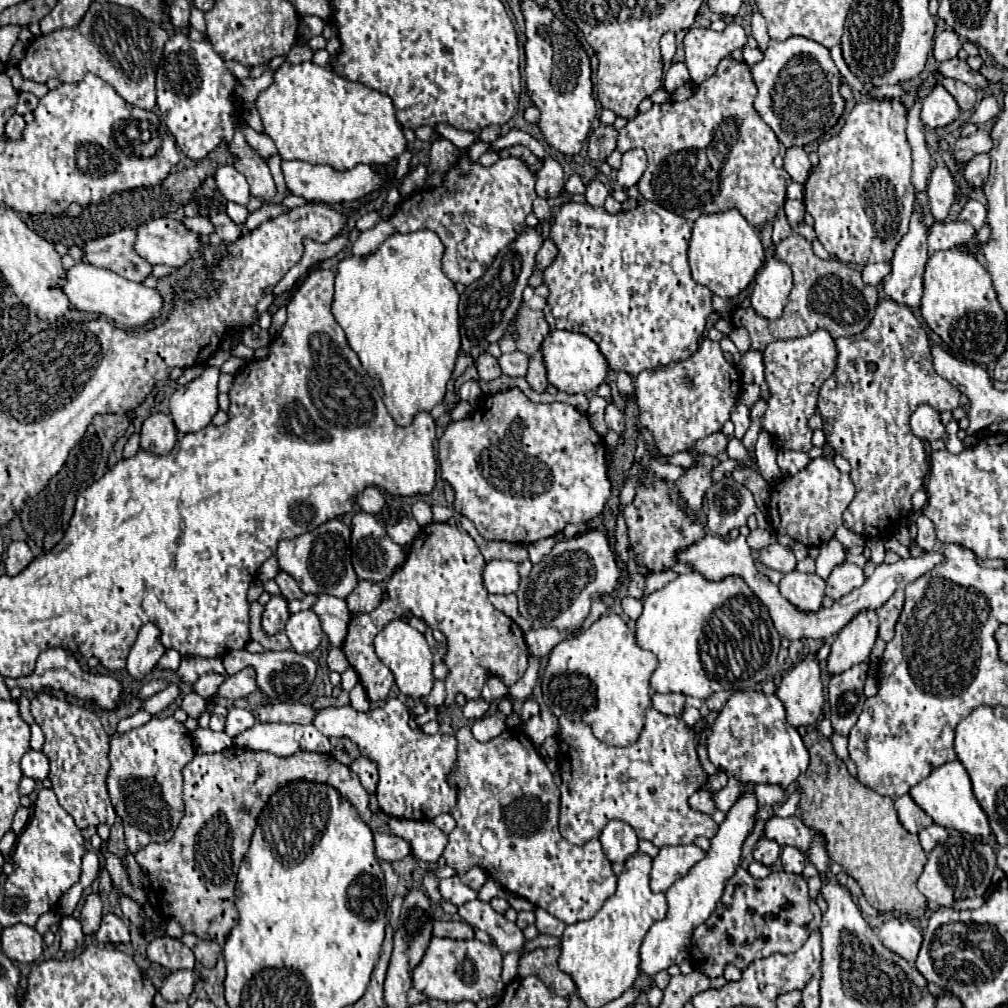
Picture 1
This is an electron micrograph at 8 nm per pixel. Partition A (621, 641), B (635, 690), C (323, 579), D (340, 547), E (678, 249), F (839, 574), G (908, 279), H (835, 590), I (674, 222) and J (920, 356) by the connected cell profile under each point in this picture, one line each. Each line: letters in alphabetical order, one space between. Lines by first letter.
A B
C D
E I
F H
G
J

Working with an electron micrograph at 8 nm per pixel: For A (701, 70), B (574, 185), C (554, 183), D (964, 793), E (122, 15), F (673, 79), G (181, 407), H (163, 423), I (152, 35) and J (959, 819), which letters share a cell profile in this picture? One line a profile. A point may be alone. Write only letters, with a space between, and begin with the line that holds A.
A
B
C
D J
E I
F
G
H

